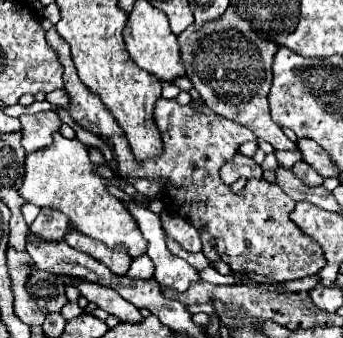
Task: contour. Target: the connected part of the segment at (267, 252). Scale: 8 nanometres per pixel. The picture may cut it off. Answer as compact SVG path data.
M55 29L47 31L47 43L55 47L59 61L65 67L63 83L69 95L69 103L61 109L65 109L77 125L91 131L93 135L97 137L105 135L107 143L113 149L113 157L117 161L117 173L121 177L159 179L163 183L165 209L169 211L175 209L175 213L187 219L195 229L201 229L205 225L217 241L217 251L221 259L235 273L257 273L277 281L287 281L287 279L303 279L305 275L313 275L321 267L325 267L327 261L323 257L323 249L319 247L319 243L315 243L289 219L295 201L287 193L283 193L283 189L277 183L247 181L245 189L239 195L235 195L231 193L229 185L225 185L219 179L219 167L233 158L241 143L257 139L253 131L235 121L223 119L221 115L215 115L205 105L199 107L179 105L175 99L161 97L155 103L155 123L161 131L163 153L139 165L113 115L81 83L69 53L69 45L61 41L63 39L57 35Z

